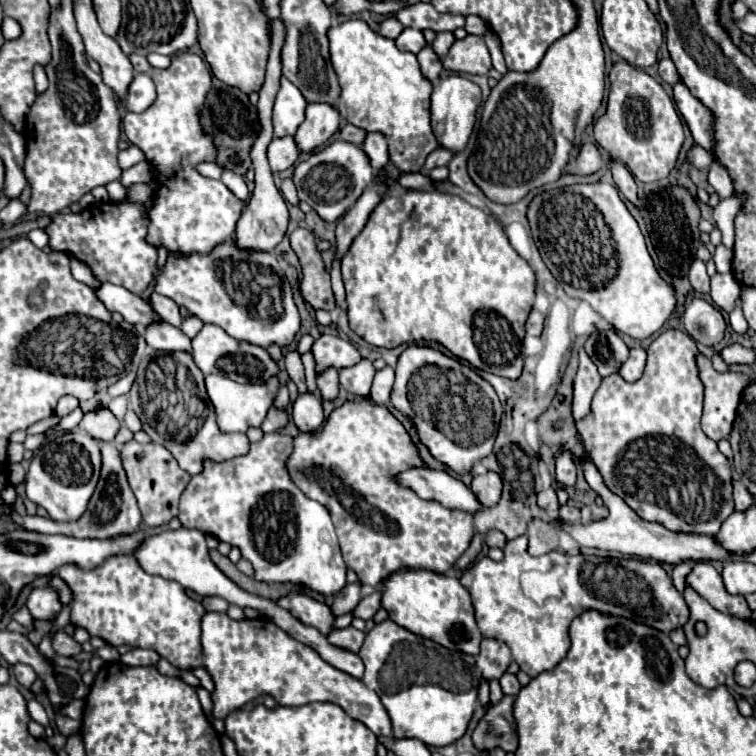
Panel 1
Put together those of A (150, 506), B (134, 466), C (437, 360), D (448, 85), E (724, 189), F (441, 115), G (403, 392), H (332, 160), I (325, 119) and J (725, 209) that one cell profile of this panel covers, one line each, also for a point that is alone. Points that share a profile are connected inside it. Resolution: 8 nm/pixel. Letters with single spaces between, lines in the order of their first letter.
A B
C G
D F
E
H
I
J

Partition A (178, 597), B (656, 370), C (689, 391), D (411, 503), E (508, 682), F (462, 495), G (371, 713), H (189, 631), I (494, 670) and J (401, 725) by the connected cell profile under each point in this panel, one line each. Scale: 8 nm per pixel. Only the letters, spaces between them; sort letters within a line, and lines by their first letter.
A H
B C
D
E
F
G
I
J

